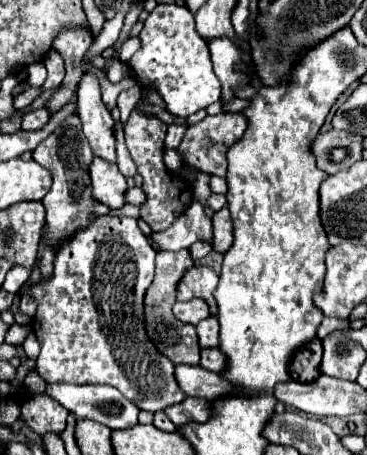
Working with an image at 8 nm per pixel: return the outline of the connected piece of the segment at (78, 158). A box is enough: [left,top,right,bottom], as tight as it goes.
[33,114,111,278]

